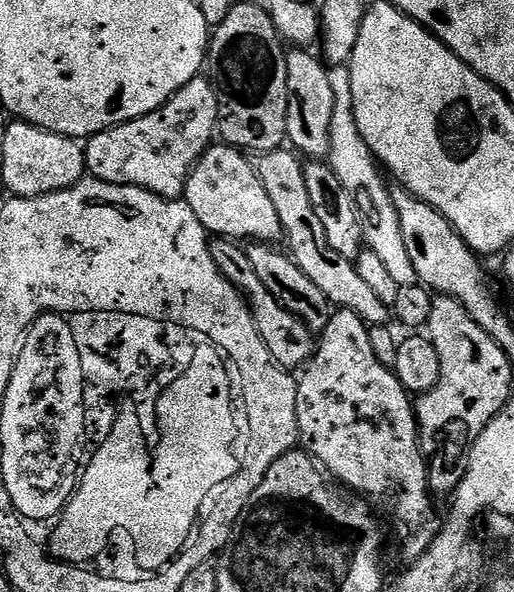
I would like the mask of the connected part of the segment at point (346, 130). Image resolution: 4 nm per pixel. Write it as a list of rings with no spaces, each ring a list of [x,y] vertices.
[[[344,67],[333,68],[330,72],[330,87],[336,89],[336,113],[331,120],[330,151],[326,163],[332,168],[334,175],[338,175],[338,183],[346,187],[350,199],[354,199],[356,218],[362,227],[365,246],[374,251],[374,255],[378,255],[382,267],[386,267],[387,273],[394,278],[394,283],[400,286],[417,284],[410,255],[406,252],[406,242],[402,240],[402,227],[398,227],[398,211],[394,211],[389,182],[384,182],[385,174],[366,139],[362,139],[358,123],[354,119],[351,72]]]

